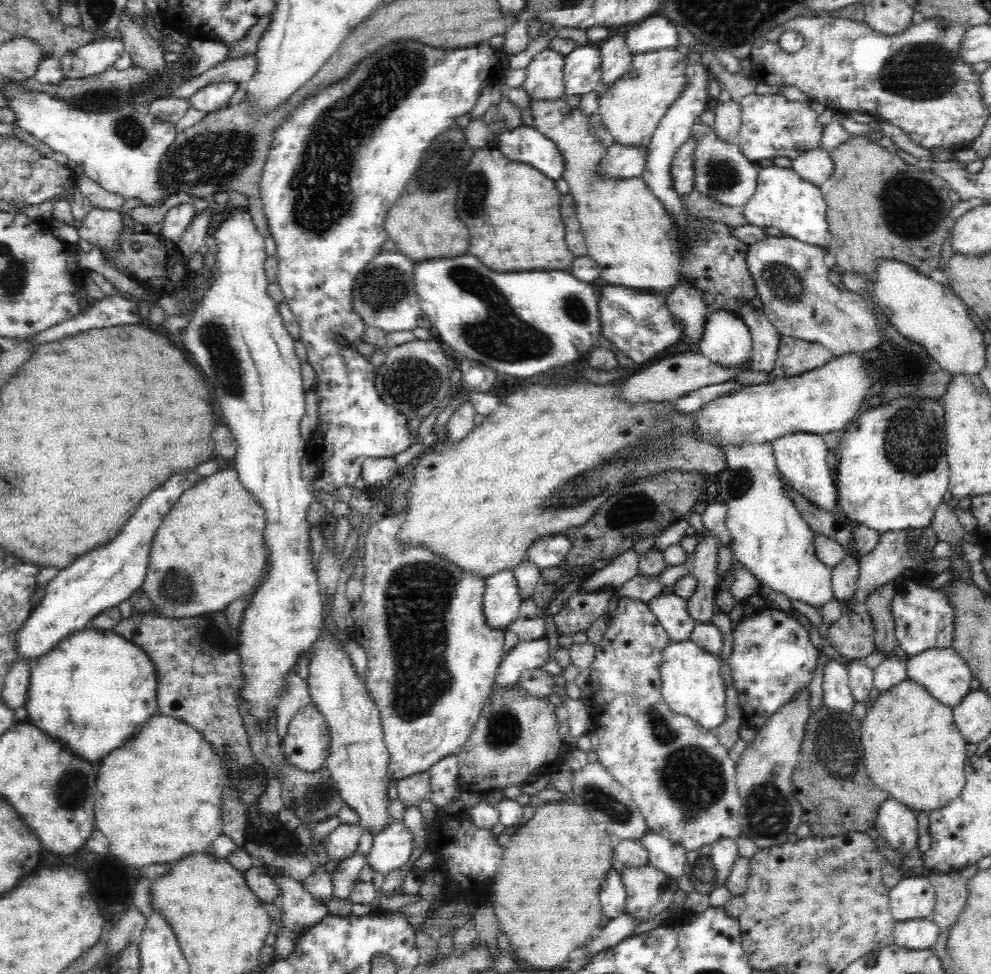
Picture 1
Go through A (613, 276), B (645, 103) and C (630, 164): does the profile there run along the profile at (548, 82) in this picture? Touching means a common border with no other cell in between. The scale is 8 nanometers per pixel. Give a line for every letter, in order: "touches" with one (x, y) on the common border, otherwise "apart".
A: touches (545, 99)
B: apart
C: apart

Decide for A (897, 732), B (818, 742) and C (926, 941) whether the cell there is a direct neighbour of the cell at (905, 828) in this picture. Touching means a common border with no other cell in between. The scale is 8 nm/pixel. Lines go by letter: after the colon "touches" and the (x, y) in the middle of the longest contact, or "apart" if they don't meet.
A: touches (904, 804)
B: touches (877, 811)
C: apart

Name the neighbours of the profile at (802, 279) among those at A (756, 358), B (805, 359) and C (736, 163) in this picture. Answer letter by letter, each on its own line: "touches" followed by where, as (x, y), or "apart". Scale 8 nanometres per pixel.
A: touches (771, 322)
B: touches (810, 340)
C: apart

